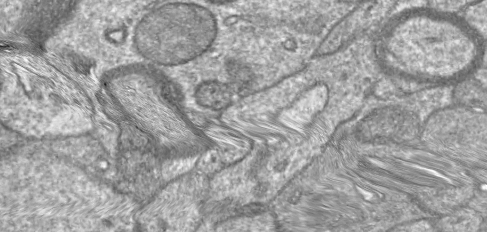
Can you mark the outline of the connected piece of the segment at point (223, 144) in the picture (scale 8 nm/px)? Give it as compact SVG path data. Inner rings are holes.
M219 119L216 122L208 123L202 132L211 141L211 144L200 154L194 170L207 176L211 176L224 165L230 165L239 161L252 147L251 135L249 133L223 127L220 125Z

